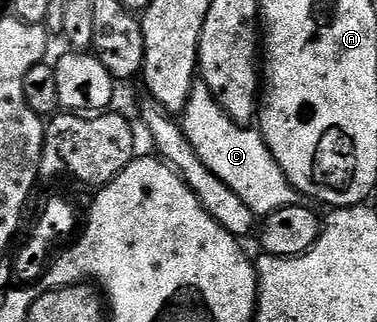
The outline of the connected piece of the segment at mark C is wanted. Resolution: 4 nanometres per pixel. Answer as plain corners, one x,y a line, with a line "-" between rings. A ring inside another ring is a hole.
195,82
186,110
181,112
180,126
196,157
200,157
200,161
204,161
204,165
208,165
208,169
212,169
212,173
216,173
216,177
220,177
255,216
265,217
281,207
292,207
299,202
298,190
286,179
276,157
272,157
262,140
261,130
232,121
232,117
220,109
206,83

